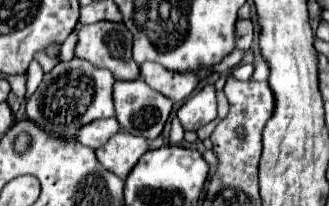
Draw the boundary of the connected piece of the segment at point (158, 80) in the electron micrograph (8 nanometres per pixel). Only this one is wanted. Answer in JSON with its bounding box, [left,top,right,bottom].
[140,62,198,102]

